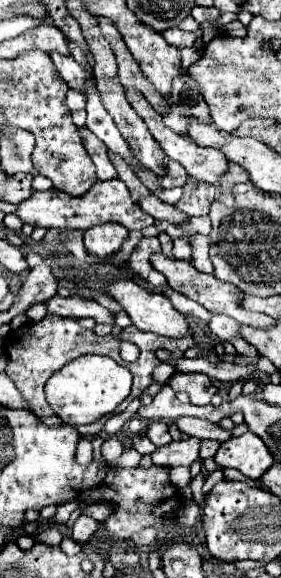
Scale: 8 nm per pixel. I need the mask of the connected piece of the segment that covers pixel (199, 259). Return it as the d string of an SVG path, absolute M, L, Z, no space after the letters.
M197 236L197 240L191 240L191 246L193 246L193 264L203 272L213 274L213 264L209 258L209 238Z

